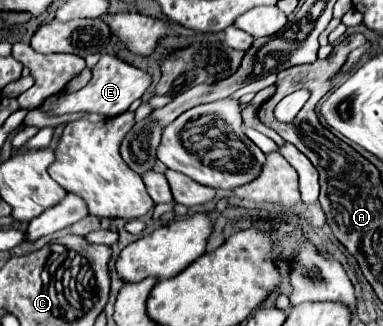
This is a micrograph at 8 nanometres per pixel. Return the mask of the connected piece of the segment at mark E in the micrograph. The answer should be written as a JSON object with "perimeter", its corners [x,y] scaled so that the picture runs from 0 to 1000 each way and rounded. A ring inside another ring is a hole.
{"perimeter":[[[269,169],[238,218],[243,218],[243,236],[217,273],[206,273],[196,285],[154,285],[154,291],[123,298],[107,322],[107,340],[117,340],[117,347],[138,340],[144,353],[232,340],[232,347],[264,347],[264,353],[279,353],[279,359],[300,359],[311,347],[332,340],[347,310],[368,304],[373,285],[384,279],[384,267],[394,261],[394,248],[399,248],[389,224],[295,175],[295,169]]]}

